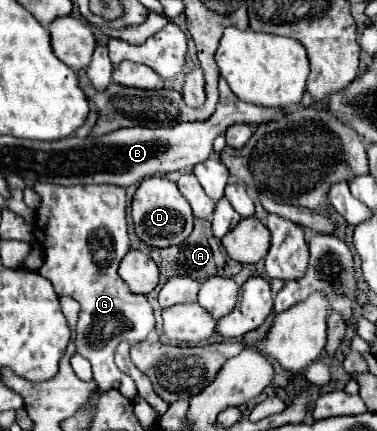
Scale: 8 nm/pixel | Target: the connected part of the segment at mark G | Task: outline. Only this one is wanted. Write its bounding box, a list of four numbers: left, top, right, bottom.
[34,183,154,399]

